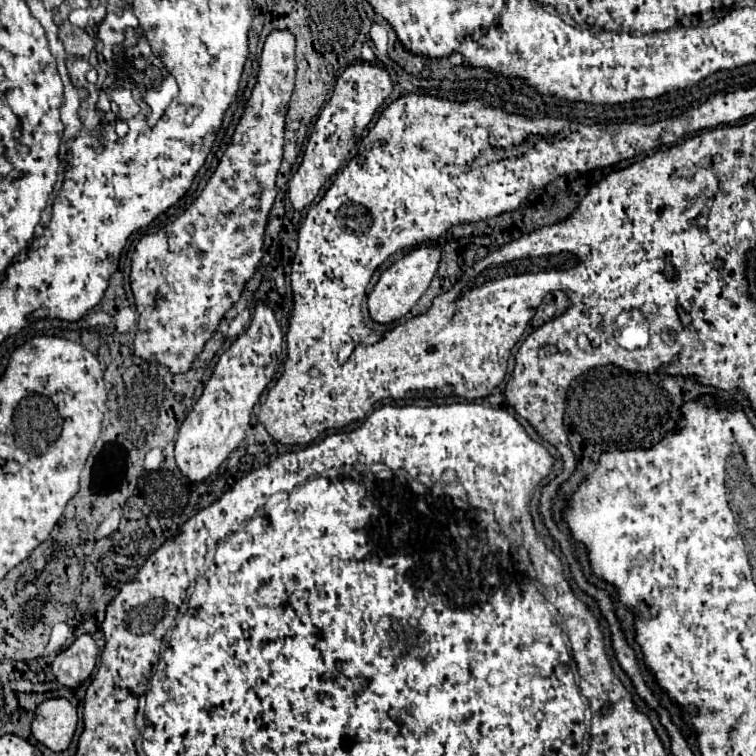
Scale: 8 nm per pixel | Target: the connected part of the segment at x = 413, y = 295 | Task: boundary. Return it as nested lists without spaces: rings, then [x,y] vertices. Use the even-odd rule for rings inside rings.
[[[420,245],[420,247],[414,247],[406,253],[406,257],[398,259],[392,267],[388,267],[374,291],[370,293],[368,297],[368,309],[370,309],[370,317],[378,323],[390,323],[390,321],[396,321],[400,317],[404,317],[414,305],[416,301],[424,295],[424,291],[428,289],[430,281],[434,279],[436,271],[438,271],[438,265],[440,265],[440,259],[442,259],[442,253],[438,247],[426,247],[426,245]]]

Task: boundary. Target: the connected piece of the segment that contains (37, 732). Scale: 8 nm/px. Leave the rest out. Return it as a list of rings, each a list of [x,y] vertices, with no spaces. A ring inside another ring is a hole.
[[[48,699],[38,705],[38,717],[32,723],[32,735],[48,749],[60,753],[72,743],[78,725],[77,708],[66,699]]]

